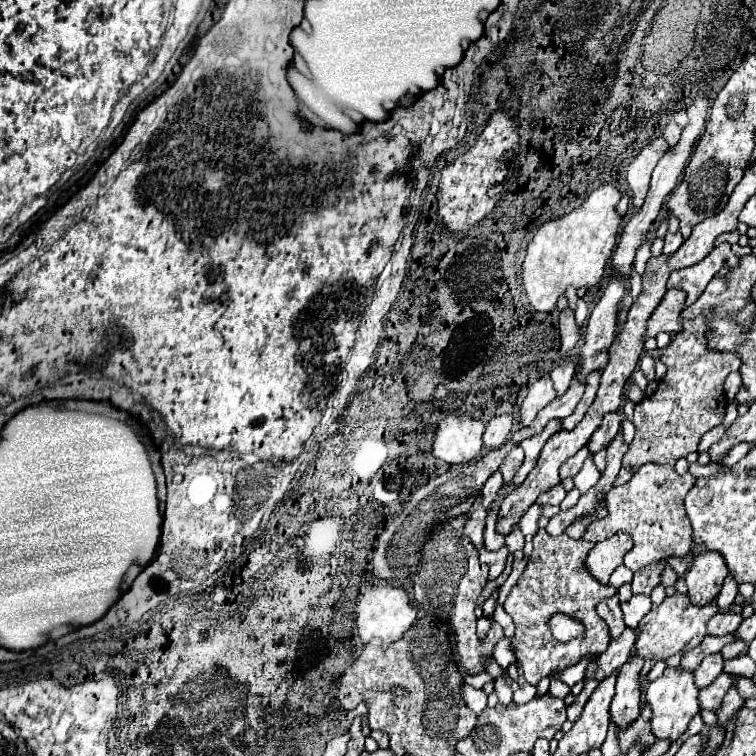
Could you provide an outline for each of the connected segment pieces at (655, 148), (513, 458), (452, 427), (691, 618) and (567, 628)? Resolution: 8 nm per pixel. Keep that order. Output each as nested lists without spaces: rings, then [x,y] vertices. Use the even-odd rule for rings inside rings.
[[[657,137],[655,141],[651,141],[629,165],[629,173],[627,173],[627,183],[633,191],[633,205],[635,209],[639,209],[643,205],[643,199],[649,191],[649,179],[651,173],[657,165],[657,161],[667,153],[669,145],[663,137]]]
[[[515,445],[513,451],[511,451],[511,453],[507,455],[507,459],[503,461],[503,465],[499,467],[499,471],[503,473],[503,481],[505,481],[505,483],[509,483],[509,481],[515,477],[517,469],[519,469],[521,463],[523,463],[523,457],[525,457],[523,447],[521,447],[521,445]]]
[[[445,417],[439,421],[437,427],[437,435],[435,435],[435,443],[433,443],[433,455],[449,465],[459,465],[459,463],[469,463],[473,461],[483,447],[483,435],[485,425],[473,417]]]
[[[681,593],[667,597],[661,605],[653,605],[651,611],[639,623],[641,635],[637,639],[637,653],[641,653],[641,657],[645,659],[641,675],[647,675],[659,659],[667,659],[667,657],[675,655],[677,651],[691,651],[693,647],[697,647],[707,633],[707,627],[705,627],[707,621],[717,611],[719,611],[719,607],[715,601],[699,607],[699,605],[693,605],[689,601],[689,597],[681,595]]]
[[[555,613],[555,615],[549,619],[549,629],[551,629],[553,637],[555,637],[559,643],[569,643],[571,639],[581,637],[583,631],[585,631],[581,621],[577,621],[577,619],[571,617],[571,615],[565,615],[565,613]]]

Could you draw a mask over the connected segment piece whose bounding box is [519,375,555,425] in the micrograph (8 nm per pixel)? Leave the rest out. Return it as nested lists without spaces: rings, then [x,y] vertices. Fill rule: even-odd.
[[[543,375],[541,379],[537,379],[537,381],[531,385],[531,389],[529,389],[525,401],[521,403],[521,409],[519,409],[521,425],[533,423],[535,415],[537,415],[547,403],[551,403],[553,399],[555,399],[553,383],[551,383],[549,375]]]

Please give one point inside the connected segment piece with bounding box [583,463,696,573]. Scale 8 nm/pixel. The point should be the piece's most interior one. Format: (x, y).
(650, 508)

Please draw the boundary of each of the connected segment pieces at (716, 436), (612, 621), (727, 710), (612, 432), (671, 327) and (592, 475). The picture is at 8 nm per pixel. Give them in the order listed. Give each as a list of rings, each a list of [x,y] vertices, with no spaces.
[[[717,425],[717,427],[713,427],[711,431],[707,431],[707,433],[703,435],[701,443],[699,443],[699,453],[707,451],[713,443],[717,443],[717,441],[723,437],[723,433],[725,433],[725,427],[723,427],[723,425]]]
[[[619,595],[607,597],[607,601],[601,601],[601,603],[597,605],[597,613],[599,613],[599,617],[603,617],[605,623],[609,625],[609,631],[611,631],[611,637],[613,637],[613,639],[617,639],[626,628],[620,605]]]
[[[729,691],[729,695],[725,695],[725,703],[721,705],[721,711],[717,711],[719,725],[725,725],[725,721],[731,719],[737,709],[741,709],[741,705],[743,705],[743,699],[737,695],[737,691]]]
[[[613,411],[613,413],[607,413],[603,417],[603,423],[599,425],[599,429],[593,433],[593,439],[589,439],[587,447],[591,453],[597,453],[599,449],[603,449],[619,431],[621,427],[621,413],[619,411]]]
[[[669,289],[649,319],[647,337],[655,337],[661,331],[679,333],[683,329],[681,325],[683,305],[685,305],[685,293],[677,289]]]
[[[589,457],[589,459],[583,463],[581,471],[573,477],[573,481],[575,481],[575,487],[581,491],[581,495],[585,495],[585,493],[599,481],[599,477],[601,477],[601,473],[599,473],[599,469],[595,467],[593,459]]]

